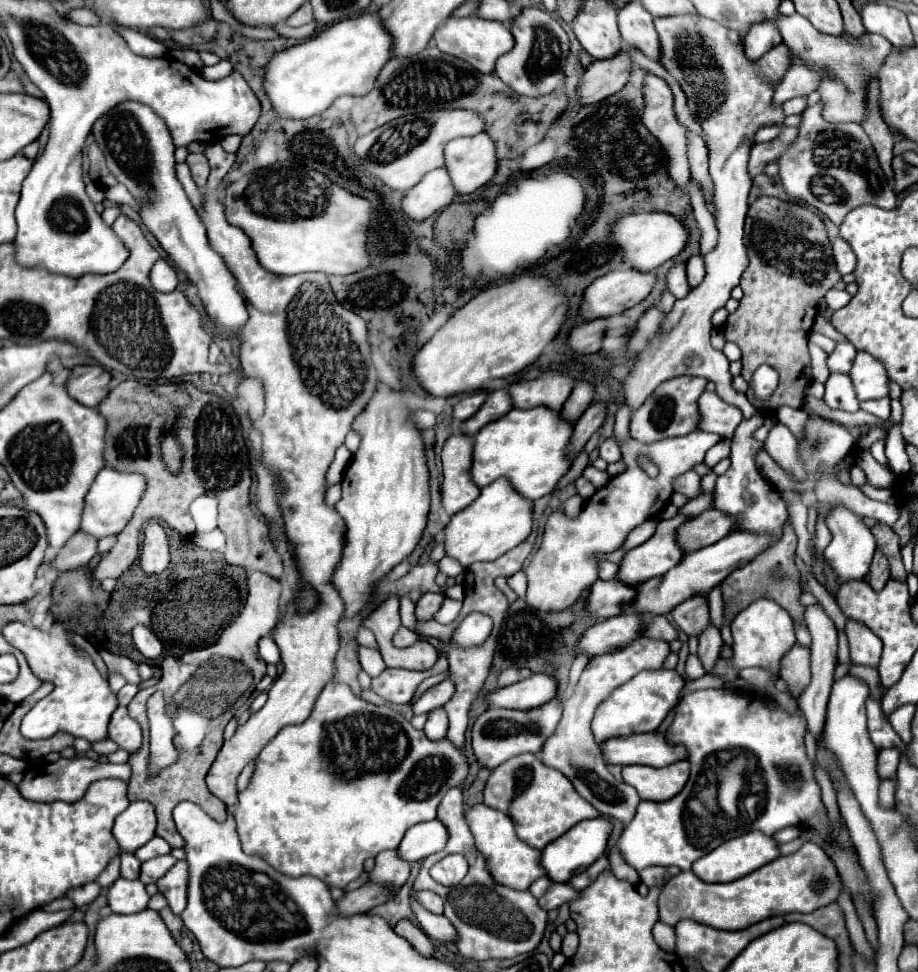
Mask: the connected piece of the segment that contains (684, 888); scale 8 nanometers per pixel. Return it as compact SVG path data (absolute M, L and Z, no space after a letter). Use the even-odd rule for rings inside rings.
M804 843L796 853L792 855L780 855L774 861L766 863L764 867L752 871L746 877L740 877L738 881L730 881L730 883L704 883L700 881L692 871L680 871L676 877L670 877L660 893L658 899L658 909L660 909L660 921L668 923L668 925L676 925L682 919L692 919L704 925L710 925L714 929L722 929L722 931L738 931L738 929L746 929L766 917L774 917L774 915L786 915L786 913L812 913L818 907L824 907L832 901L836 901L840 893L840 877L838 871L834 867L834 863L828 859L828 855L815 845L814 843Z

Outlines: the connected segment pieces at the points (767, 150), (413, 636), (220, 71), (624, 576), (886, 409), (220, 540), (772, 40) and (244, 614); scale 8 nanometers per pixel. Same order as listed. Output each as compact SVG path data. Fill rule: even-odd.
M784 127L782 133L768 143L758 143L750 151L750 161L748 161L748 173L750 177L756 177L762 173L762 167L770 161L776 161L778 155L796 139L796 129L794 127Z
M400 627L392 641L394 641L394 645L396 645L396 647L408 647L408 645L414 645L416 641L422 641L422 637L420 637L418 633L414 633L414 631L410 631L410 629L406 629L406 627Z
M220 61L220 63L212 65L212 67L202 67L200 73L202 73L202 77L214 81L214 79L222 79L222 77L230 75L232 73L232 65L228 61Z
M676 515L668 521L660 521L656 533L646 543L630 549L622 557L616 579L626 585L636 585L650 577L664 575L668 569L672 569L682 559L682 551L676 545L674 531L686 519L688 517Z
M876 399L876 401L862 401L860 409L880 417L880 419L888 419L890 417L890 399Z
M215 529L208 533L195 532L192 543L194 547L200 547L200 549L219 551L225 546L226 540L224 534L219 529Z
M756 23L744 37L744 53L750 61L758 61L776 45L780 45L780 33L772 23Z
M254 571L248 581L246 581L246 601L242 609L238 607L238 617L220 631L220 637L202 649L202 655L198 653L186 653L182 657L164 657L160 663L162 669L162 679L148 689L142 689L136 693L136 697L128 705L130 717L134 717L142 731L144 731L144 741L142 747L130 755L128 763L132 765L132 779L128 783L128 799L130 801L148 801L156 809L158 817L158 827L156 835L166 839L172 847L184 847L182 835L178 835L174 819L172 819L172 809L180 801L192 801L200 805L212 819L216 821L226 821L226 805L214 797L206 783L204 777L214 763L220 747L222 747L222 733L226 723L234 717L236 709L240 709L260 679L266 675L266 663L258 655L258 641L266 635L272 633L278 621L278 601L280 601L280 591L282 585L260 571ZM154 691L162 691L166 697L172 697L176 693L176 735L174 735L174 745L178 749L178 763L170 765L166 771L160 771L158 775L148 773L148 751L146 751L146 739L148 733L146 727L146 701ZM180 697L186 697L188 701L194 701L194 705L186 705L186 701L180 701Z

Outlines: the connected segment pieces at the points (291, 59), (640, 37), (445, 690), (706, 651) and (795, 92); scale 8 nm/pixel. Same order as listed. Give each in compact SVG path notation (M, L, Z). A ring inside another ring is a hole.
M364 13L356 19L344 19L334 25L328 25L316 37L274 53L268 65L264 67L264 79L262 79L266 97L272 103L272 111L286 119L308 119L328 109L336 97L366 95L368 91L372 91L378 71L390 59L390 49L392 49L390 35L382 27L382 23L376 19L376 15Z
M630 1L618 13L618 29L622 39L634 49L642 51L648 59L662 59L658 33L652 29L654 17L642 7L640 1Z
M446 679L446 681L438 683L438 685L430 687L428 691L424 691L424 693L420 695L420 699L412 705L412 709L414 709L416 715L420 715L420 713L428 713L428 711L434 709L434 707L446 705L448 699L450 699L452 695L454 695L454 685L452 685L452 681Z
M708 623L708 627L702 631L700 637L700 647L698 647L698 657L704 663L704 669L710 671L712 665L718 659L718 651L720 651L722 639L720 639L720 631L714 627L714 623Z
M796 61L796 65L784 75L780 87L774 91L774 99L772 99L774 105L782 105L784 101L788 101L792 97L810 95L814 91L814 87L818 87L822 75L826 75L826 73L812 73Z

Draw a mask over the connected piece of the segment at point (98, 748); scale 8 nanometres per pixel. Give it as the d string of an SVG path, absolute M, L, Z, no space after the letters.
M104 739L104 741L98 741L92 745L92 749L98 753L98 755L110 755L114 751L118 751L118 745L112 741L112 739Z

